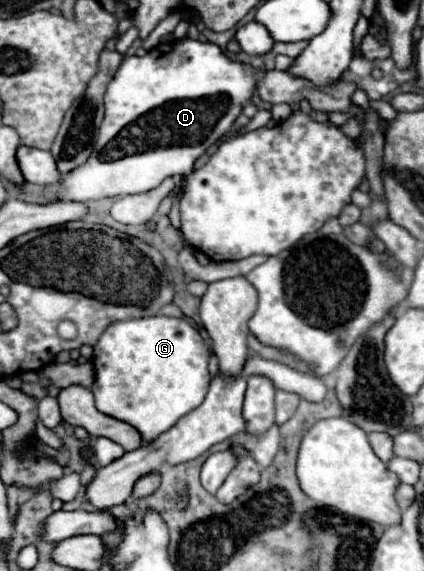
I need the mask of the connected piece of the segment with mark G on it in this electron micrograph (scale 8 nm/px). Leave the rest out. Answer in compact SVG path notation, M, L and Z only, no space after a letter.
M151 316L139 320L123 320L111 324L95 344L95 382L91 386L95 396L95 406L99 412L131 424L141 434L141 444L147 446L155 442L163 432L173 428L179 418L197 408L209 390L209 348L205 346L201 334L191 322L169 318L169 316Z

